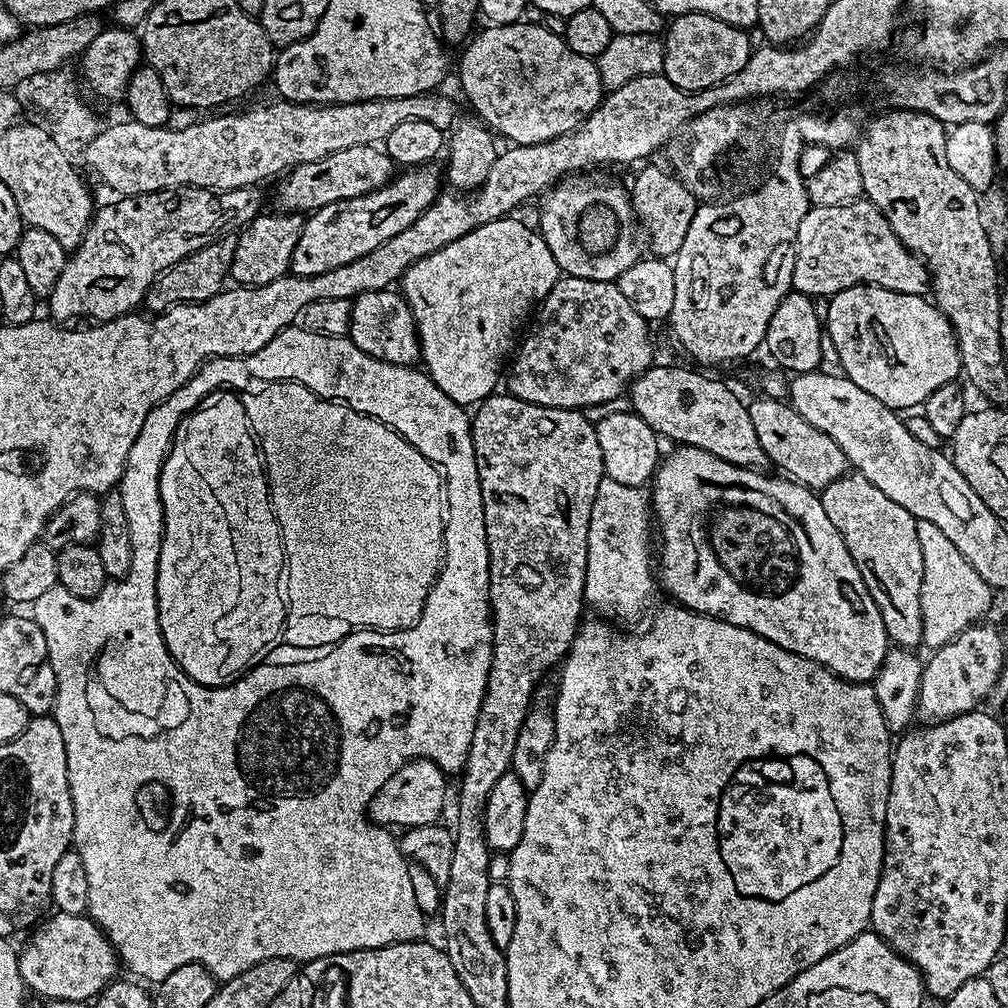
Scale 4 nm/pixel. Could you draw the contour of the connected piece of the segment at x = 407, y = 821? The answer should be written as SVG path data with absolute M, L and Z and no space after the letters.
M414 759L403 764L393 776L378 790L378 794L372 797L368 804L368 819L373 824L387 826L389 829L407 830L414 826L430 826L441 819L444 812L444 803L448 800L449 777L442 771L433 760Z

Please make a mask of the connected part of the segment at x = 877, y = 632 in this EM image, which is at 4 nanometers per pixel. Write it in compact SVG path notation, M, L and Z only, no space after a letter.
M680 446L663 457L651 481L650 508L654 513L654 524L660 527L660 552L658 548L658 580L673 596L677 605L686 607L701 616L715 616L734 626L748 628L754 634L774 642L774 646L782 646L782 650L790 650L802 658L810 658L818 662L826 670L843 680L853 680L855 684L866 684L875 680L879 674L883 660L890 649L890 641L886 634L886 626L882 622L882 614L878 614L878 606L874 606L874 598L870 598L870 590L866 590L866 582L862 582L862 574L850 558L850 550L846 550L846 542L842 542L842 534L834 530L826 510L822 510L819 495L804 484L798 484L783 475L767 476L769 473L754 468L734 466L706 450Z

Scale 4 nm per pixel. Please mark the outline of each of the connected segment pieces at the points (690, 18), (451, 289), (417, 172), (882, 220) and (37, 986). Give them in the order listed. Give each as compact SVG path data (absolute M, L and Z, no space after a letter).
M691 12L677 16L667 25L664 42L664 70L662 75L674 86L687 92L701 92L703 88L713 88L730 74L738 74L742 66L752 57L753 44L749 33L735 28L710 14Z
M516 218L486 222L482 226L470 230L470 234L450 242L450 246L442 246L442 250L434 250L434 254L426 254L426 258L414 262L414 266L407 268L398 281L399 291L402 293L404 301L410 306L410 310L416 319L416 332L420 335L420 355L428 377L438 386L438 390L442 390L442 394L446 394L454 403L461 406L469 406L468 404L472 404L471 406L479 405L481 400L486 399L486 397L493 395L497 391L496 383L499 380L501 383L506 372L506 361L514 352L514 341L517 339L516 331L520 327L522 327L521 329L525 327L524 319L527 316L529 319L533 315L534 309L541 300L546 298L546 294L550 294L550 290L560 281L562 275L558 262L554 262L554 254L550 254L550 246L546 246L546 242L541 238L539 231L535 227L527 228L520 220L512 219Z
M432 166L409 167L401 171L404 172L401 176L400 173L393 175L391 182L370 194L334 202L311 213L304 221L298 246L294 246L291 275L326 274L326 270L346 266L346 262L354 262L354 258L370 254L374 246L382 246L386 238L394 238L394 234L406 230L406 226L410 226L410 222L414 222L422 210L430 207L442 191L441 173L439 176L434 169Z
M866 198L842 206L809 207L798 226L794 255L790 262L794 266L792 288L813 298L830 298L842 290L853 288L855 284L873 284L915 296L924 296L930 288L930 277L924 261L908 251L908 247L900 241L898 234L894 234L886 218Z
M56 912L40 921L31 929L28 941L24 944L24 949L19 949L20 973L24 979L25 989L29 993L37 992L44 996L45 1001L54 999L79 1000L81 1002L91 1001L100 995L113 980L117 979L118 957L116 947L106 938L106 934L92 921L92 917L85 914L66 914Z

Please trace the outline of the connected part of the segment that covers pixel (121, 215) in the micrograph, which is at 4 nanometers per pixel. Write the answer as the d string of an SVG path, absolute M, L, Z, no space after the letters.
M242 186L225 192L214 192L210 188L171 188L165 192L122 196L113 199L113 204L104 204L101 208L99 205L92 213L82 242L71 249L62 278L58 278L54 290L46 297L47 315L56 322L76 322L79 316L89 316L92 322L103 322L129 315L141 307L148 287L170 266L202 250L202 246L220 236L230 236L247 228L255 216L261 215L260 191L256 186Z

